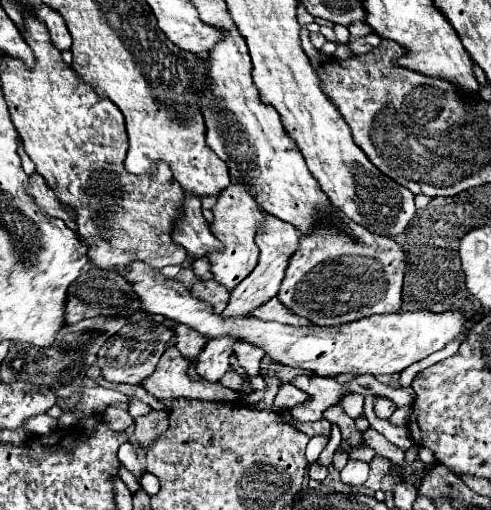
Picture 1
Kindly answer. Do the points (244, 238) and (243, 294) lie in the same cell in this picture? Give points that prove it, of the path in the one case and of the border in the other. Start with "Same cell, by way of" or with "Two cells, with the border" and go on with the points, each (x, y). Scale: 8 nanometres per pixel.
Two cells, with the border (231, 291), (247, 278), (258, 264), (260, 250), (255, 242), (255, 236), (256, 231), (264, 222), (263, 213)

